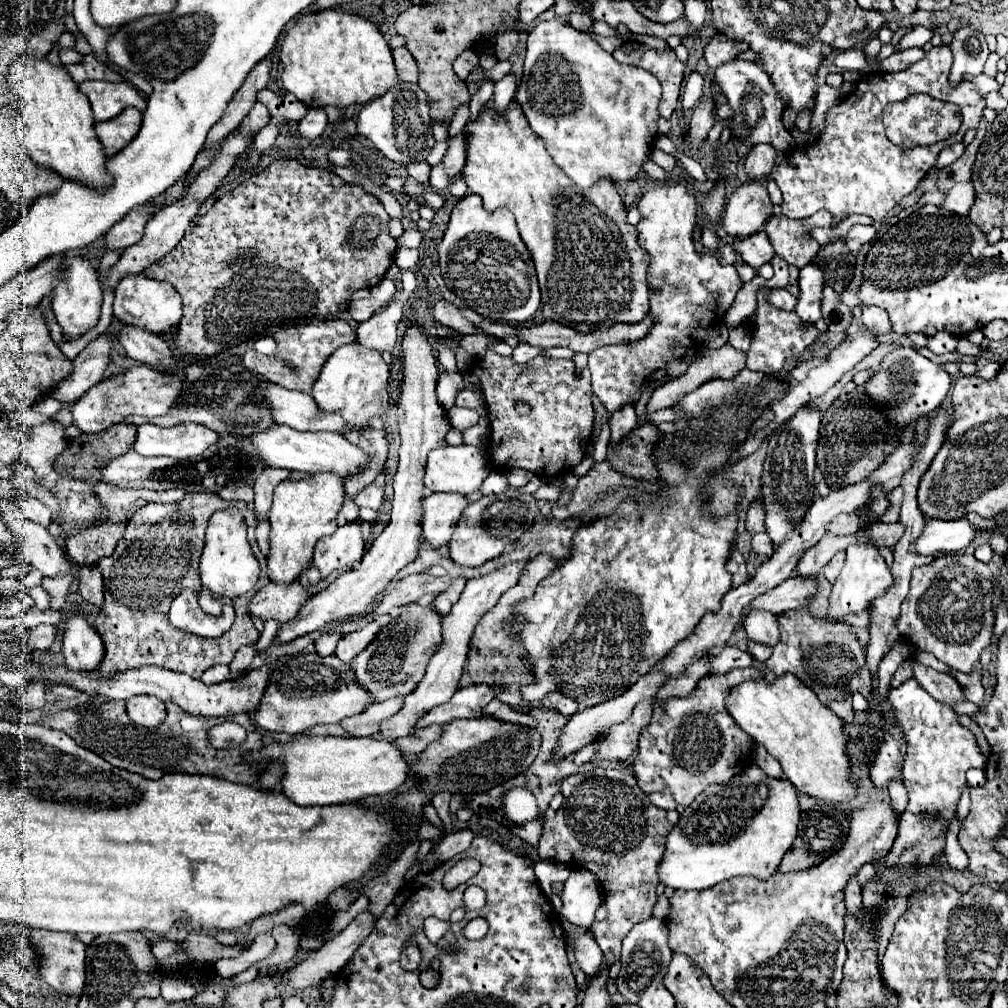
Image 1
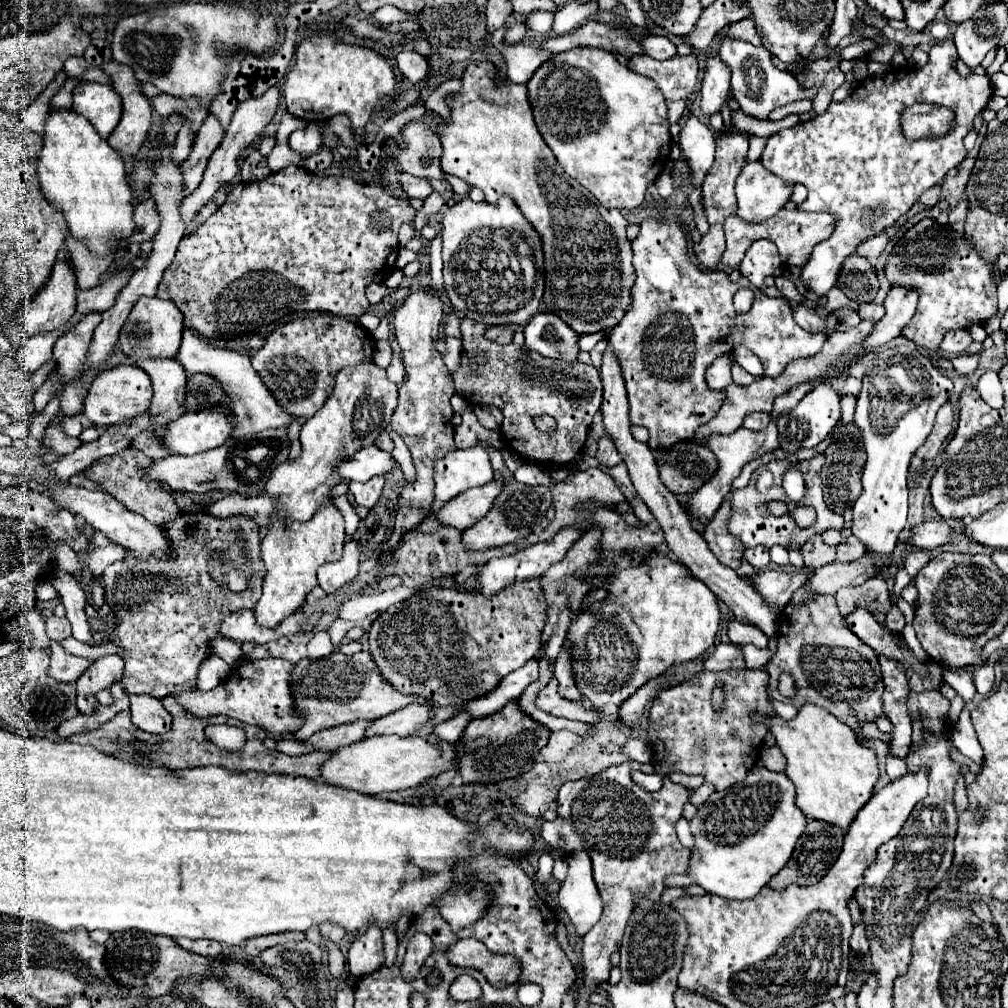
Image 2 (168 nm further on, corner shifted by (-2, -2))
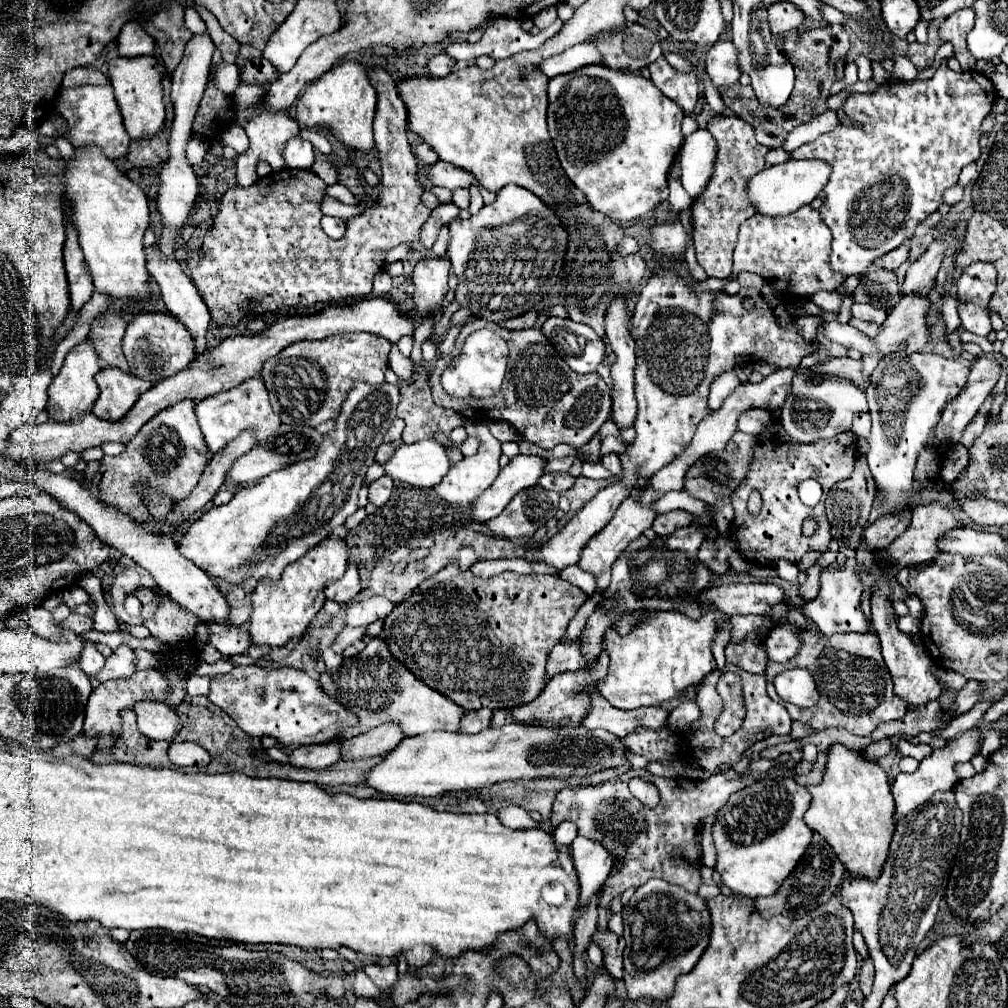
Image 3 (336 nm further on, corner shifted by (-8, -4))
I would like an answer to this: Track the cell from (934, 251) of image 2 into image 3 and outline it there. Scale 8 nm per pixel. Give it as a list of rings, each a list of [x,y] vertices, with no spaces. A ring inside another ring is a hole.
[[[986,262],[970,264],[956,280],[956,286],[960,302],[972,302],[986,308],[996,288],[996,268]]]

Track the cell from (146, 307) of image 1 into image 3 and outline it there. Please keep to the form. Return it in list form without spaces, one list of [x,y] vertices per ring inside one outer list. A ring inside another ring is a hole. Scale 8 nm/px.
[[[136,314],[126,328],[122,348],[130,366],[130,374],[148,380],[152,384],[170,378],[180,370],[190,368],[190,364],[196,358],[194,340],[190,332],[184,328],[182,322],[178,322],[170,314]]]

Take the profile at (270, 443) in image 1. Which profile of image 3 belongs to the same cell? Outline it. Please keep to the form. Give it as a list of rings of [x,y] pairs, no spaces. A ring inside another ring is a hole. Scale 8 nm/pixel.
[[[436,440],[406,444],[384,464],[388,476],[398,478],[416,488],[434,488],[450,470],[446,448]]]

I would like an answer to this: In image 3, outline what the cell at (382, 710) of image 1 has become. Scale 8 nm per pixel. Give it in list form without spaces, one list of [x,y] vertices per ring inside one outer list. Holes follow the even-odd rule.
[[[340,742],[336,744],[310,744],[290,752],[290,764],[296,768],[324,770],[340,760]]]

